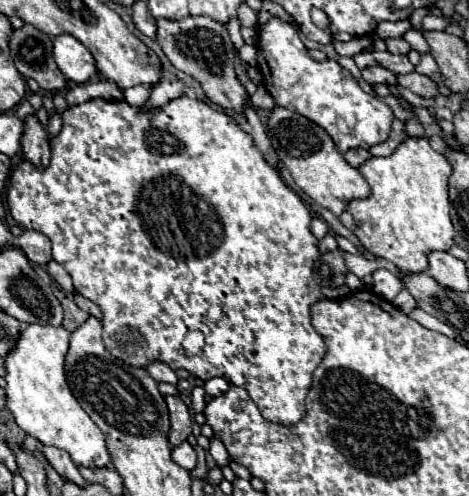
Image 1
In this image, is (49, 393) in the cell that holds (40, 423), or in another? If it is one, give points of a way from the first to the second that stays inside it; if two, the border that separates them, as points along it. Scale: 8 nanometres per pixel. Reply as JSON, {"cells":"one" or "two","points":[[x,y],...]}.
{"cells":"one","points":[[36,407]]}

